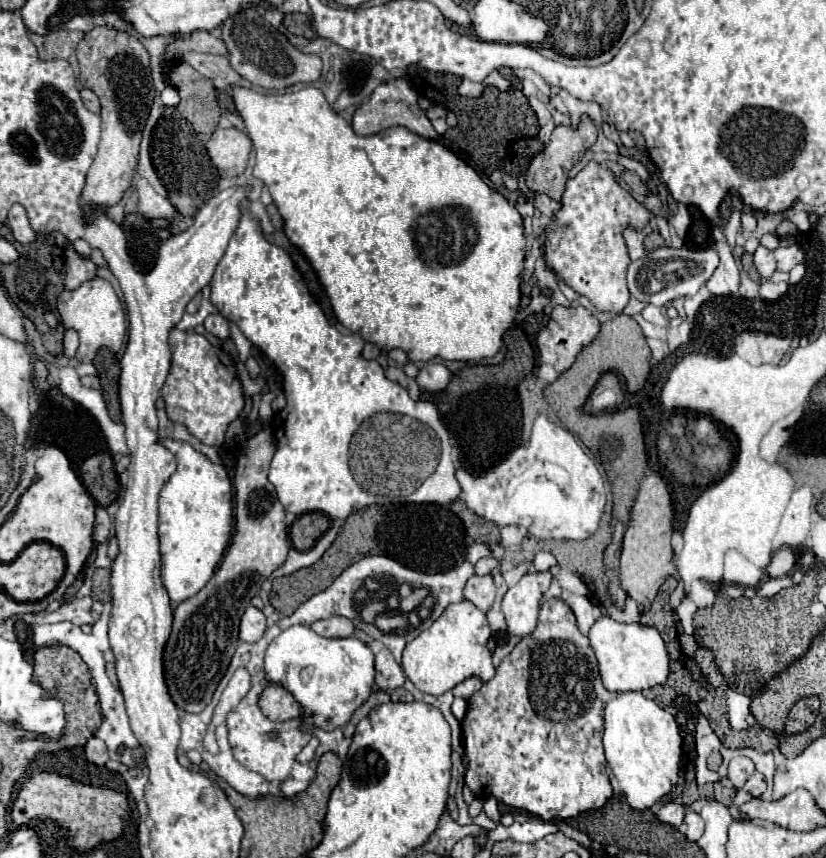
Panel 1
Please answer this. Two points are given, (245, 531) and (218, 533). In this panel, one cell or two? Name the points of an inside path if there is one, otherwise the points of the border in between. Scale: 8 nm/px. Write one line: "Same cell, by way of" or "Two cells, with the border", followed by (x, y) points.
Two cells, with the border (205, 586), (215, 575), (215, 570), (217, 570), (217, 566), (219, 566), (224, 558), (233, 537), (233, 530), (235, 530), (232, 478)

